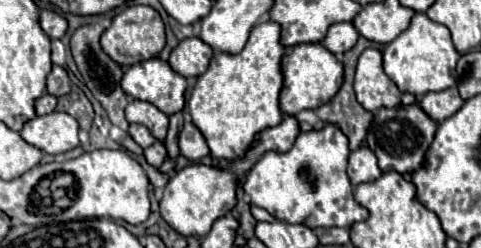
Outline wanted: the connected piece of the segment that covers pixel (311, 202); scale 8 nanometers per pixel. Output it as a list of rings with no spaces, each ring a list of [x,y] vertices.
[[[327,124],[323,130],[311,130],[311,132],[301,132],[289,152],[267,152],[257,158],[257,162],[251,166],[247,172],[247,178],[243,182],[243,190],[249,196],[253,206],[265,208],[271,216],[275,216],[281,222],[289,224],[303,224],[307,228],[331,228],[331,226],[341,226],[349,228],[355,222],[367,220],[369,212],[355,202],[353,198],[353,186],[347,178],[345,166],[347,166],[347,156],[349,156],[349,142],[347,136],[337,128]]]

